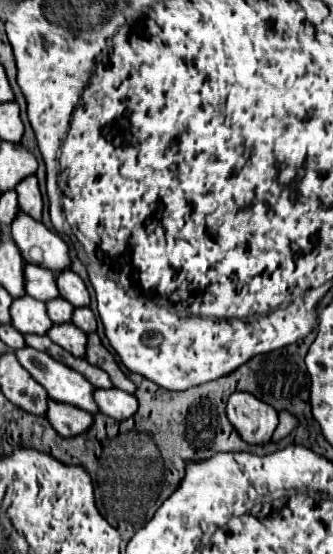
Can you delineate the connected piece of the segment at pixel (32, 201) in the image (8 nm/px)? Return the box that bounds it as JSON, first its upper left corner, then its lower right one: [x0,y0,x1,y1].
[16,178,42,220]

